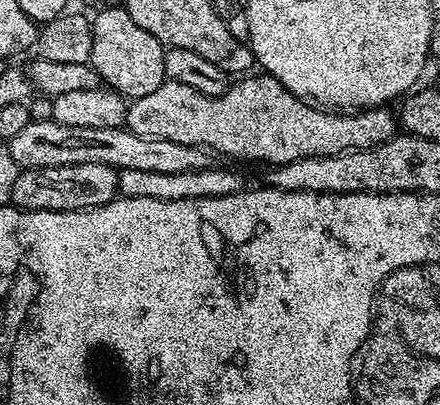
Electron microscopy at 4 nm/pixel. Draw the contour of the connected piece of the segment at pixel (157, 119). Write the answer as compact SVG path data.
M249 74L238 82L230 83L228 90L222 96L208 96L207 94L199 94L199 90L191 90L191 86L183 86L183 82L175 82L174 80L166 80L163 86L159 86L159 90L154 90L152 94L143 94L143 98L132 101L128 105L125 114L124 127L130 128L135 134L146 136L147 138L167 138L171 142L179 142L183 146L195 146L198 144L210 153L218 152L221 156L230 156L233 160L258 160L264 166L276 166L278 164L287 164L296 160L303 160L308 156L337 156L341 152L351 152L359 148L374 148L376 144L381 144L385 140L392 140L395 135L395 116L388 111L388 107L366 108L364 110L354 111L352 114L342 114L337 110L326 110L321 106L314 106L310 101L302 100L299 96L293 96L291 90L287 90L274 76L268 74Z

